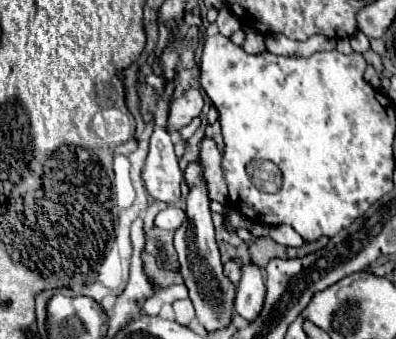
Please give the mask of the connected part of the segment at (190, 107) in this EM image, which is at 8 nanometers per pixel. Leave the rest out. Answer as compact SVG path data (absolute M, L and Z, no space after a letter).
M190 87L184 91L180 99L174 99L170 105L168 115L168 131L180 131L184 125L188 125L194 117L200 115L204 105L202 93L196 87Z

